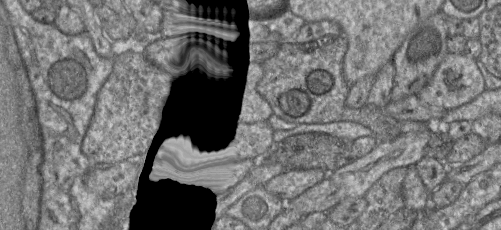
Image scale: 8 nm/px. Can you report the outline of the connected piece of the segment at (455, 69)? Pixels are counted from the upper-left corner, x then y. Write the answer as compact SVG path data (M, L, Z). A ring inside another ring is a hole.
M448 53L417 96L429 106L449 111L471 102L485 90L476 60L463 53Z

